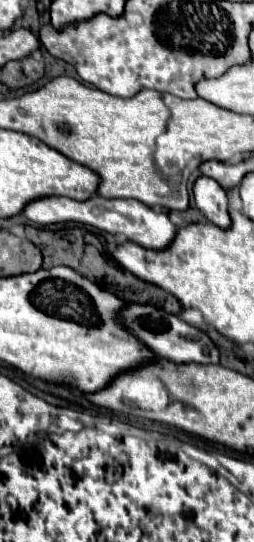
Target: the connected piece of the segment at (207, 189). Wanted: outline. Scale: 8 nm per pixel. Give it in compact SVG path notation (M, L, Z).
M199 176L193 186L195 204L199 210L205 212L205 218L219 228L227 228L231 224L227 212L227 194L225 190L209 176Z

